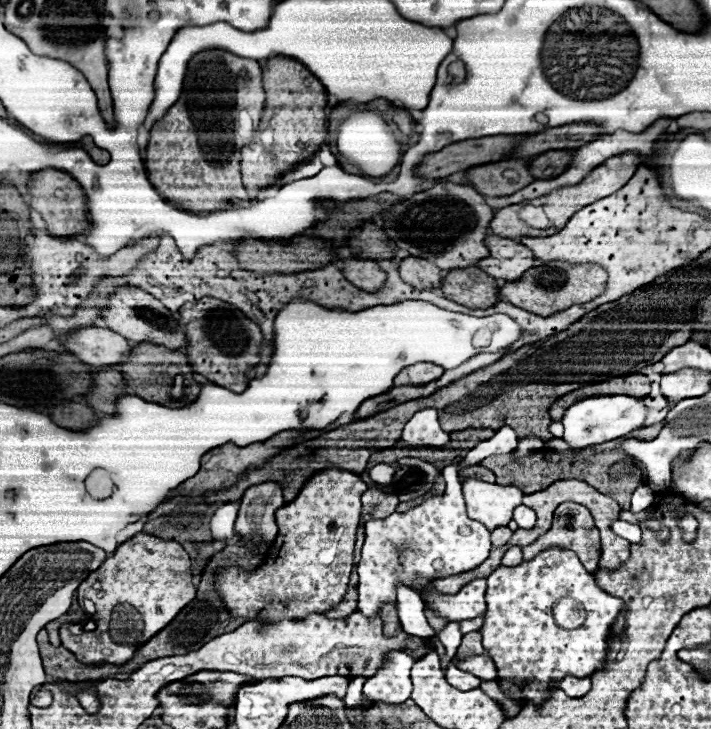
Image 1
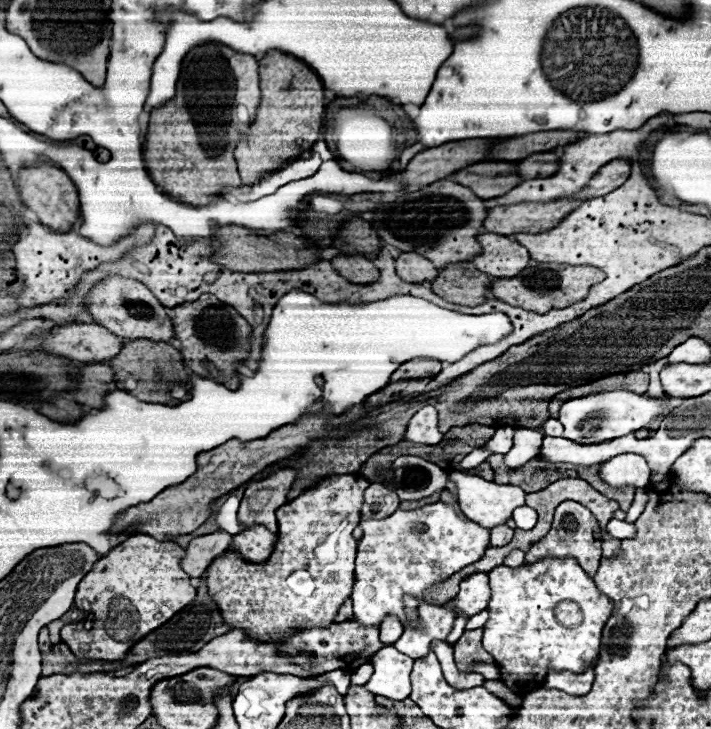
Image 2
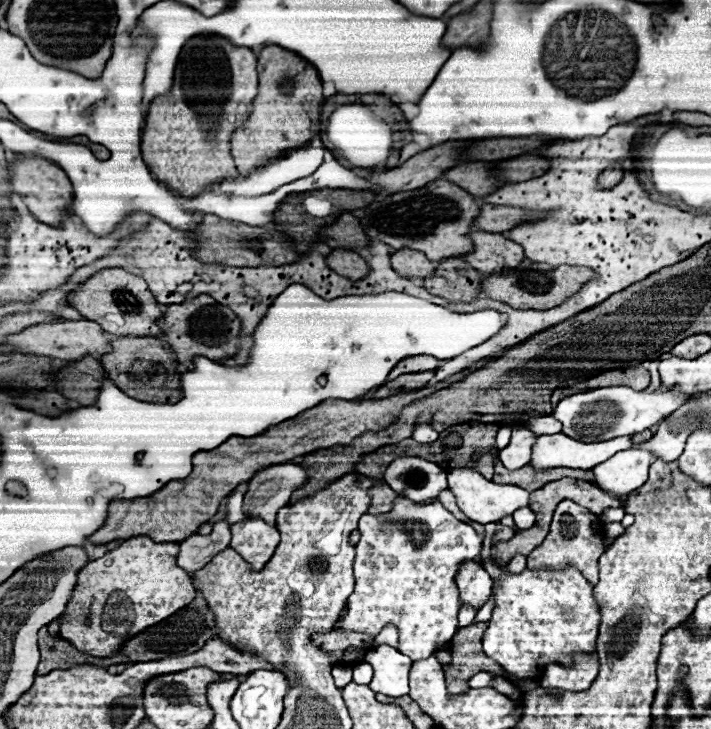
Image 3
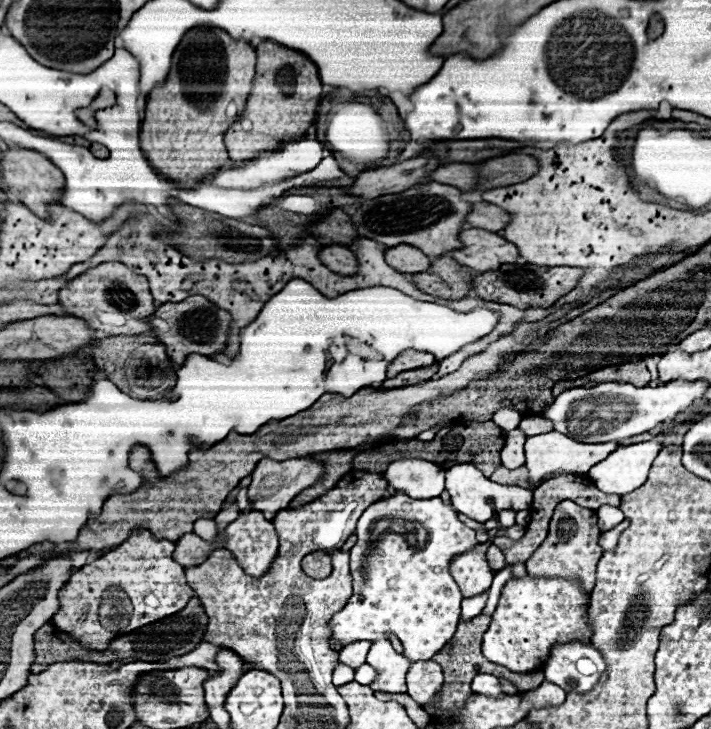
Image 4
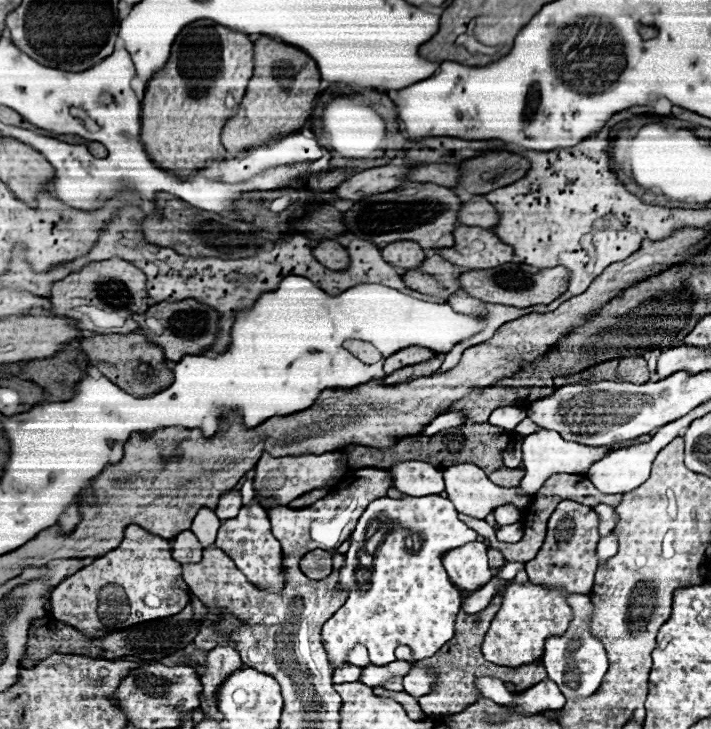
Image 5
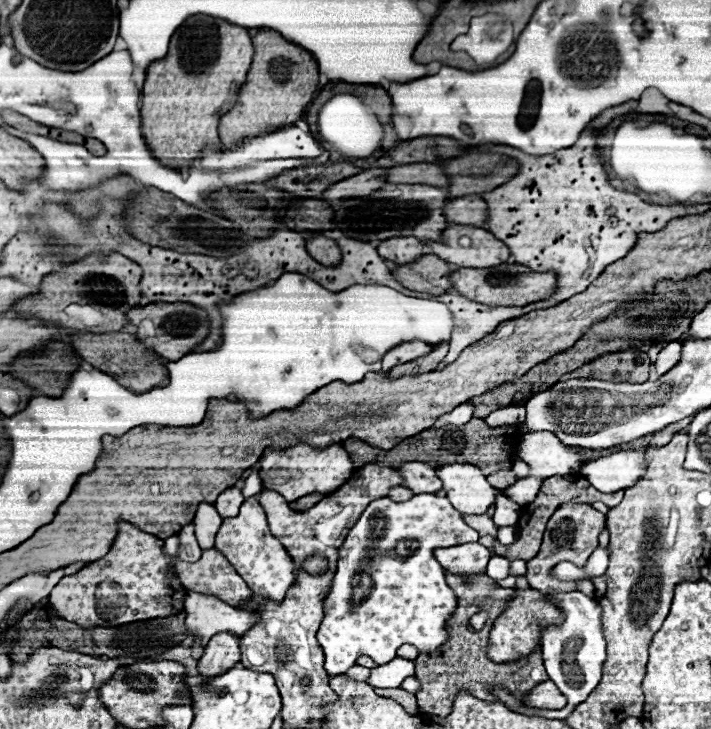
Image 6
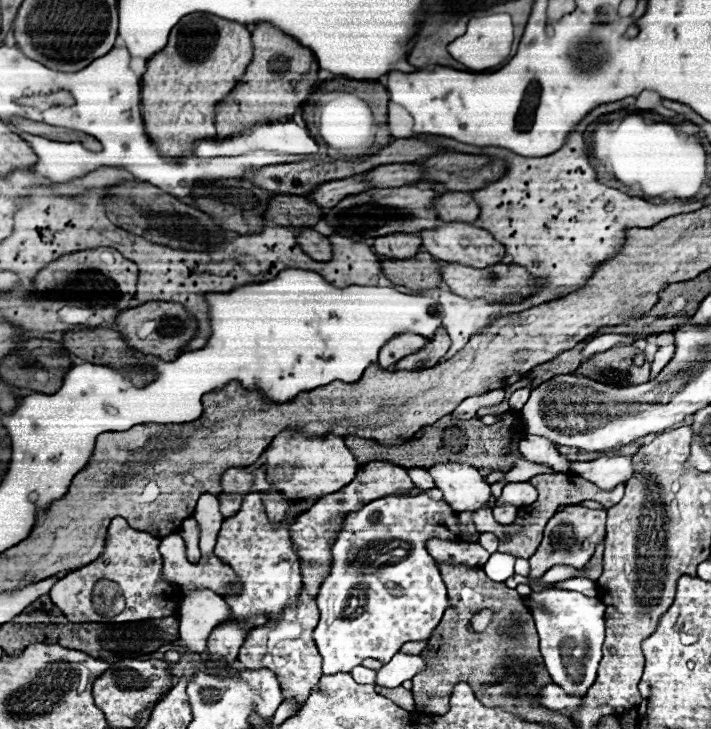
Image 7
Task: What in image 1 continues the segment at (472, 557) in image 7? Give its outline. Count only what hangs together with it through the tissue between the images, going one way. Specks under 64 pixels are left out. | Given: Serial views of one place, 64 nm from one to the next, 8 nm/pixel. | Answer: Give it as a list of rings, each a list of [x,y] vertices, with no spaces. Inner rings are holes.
[[[417,578],[414,580],[414,589],[419,593],[428,591],[429,596],[425,600],[425,606],[439,613],[440,616],[448,618],[450,622],[472,620],[486,612],[486,600],[484,600],[486,580],[484,578],[476,578],[474,582],[468,582],[466,586],[460,588],[458,594],[444,596],[444,598],[443,594],[434,592],[432,581]]]

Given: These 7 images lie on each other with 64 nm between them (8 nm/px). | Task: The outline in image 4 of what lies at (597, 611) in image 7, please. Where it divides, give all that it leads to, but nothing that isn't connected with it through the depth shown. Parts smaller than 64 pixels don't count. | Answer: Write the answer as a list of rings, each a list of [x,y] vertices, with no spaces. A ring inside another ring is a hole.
[[[566,642],[556,644],[550,650],[550,658],[544,662],[546,680],[558,684],[566,692],[588,692],[606,670],[602,654],[592,642]]]

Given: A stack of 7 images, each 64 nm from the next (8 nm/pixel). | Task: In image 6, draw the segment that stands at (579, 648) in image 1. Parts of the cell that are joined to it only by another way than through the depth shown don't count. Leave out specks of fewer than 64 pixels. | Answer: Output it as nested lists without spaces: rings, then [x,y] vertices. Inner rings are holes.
[[[532,588],[516,590],[516,596],[510,598],[506,612],[494,622],[494,628],[490,632],[488,656],[494,662],[508,662],[508,660],[522,658],[540,644],[540,626],[558,624],[558,622],[562,622],[562,612],[558,610],[558,606],[550,604],[544,594],[538,594]]]

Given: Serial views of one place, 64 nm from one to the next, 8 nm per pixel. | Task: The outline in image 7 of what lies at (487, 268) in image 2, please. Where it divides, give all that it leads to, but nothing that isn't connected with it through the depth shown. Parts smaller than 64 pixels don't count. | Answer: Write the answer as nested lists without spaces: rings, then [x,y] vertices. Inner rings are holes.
[[[442,222],[442,226],[420,232],[420,238],[422,238],[422,246],[426,248],[426,252],[430,252],[434,258],[442,262],[456,262],[456,264],[482,268],[482,266],[500,262],[504,256],[504,246],[498,240],[494,240],[494,236],[488,230],[482,230],[466,222]]]

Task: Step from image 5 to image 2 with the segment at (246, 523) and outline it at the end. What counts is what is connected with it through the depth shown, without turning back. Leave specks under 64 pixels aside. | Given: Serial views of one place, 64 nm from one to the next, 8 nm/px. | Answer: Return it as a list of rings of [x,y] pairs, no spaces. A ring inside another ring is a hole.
[[[258,524],[258,526],[246,528],[238,534],[234,534],[232,546],[236,548],[236,552],[242,554],[244,560],[262,564],[262,562],[266,562],[266,558],[270,558],[276,542],[278,542],[276,534]]]

